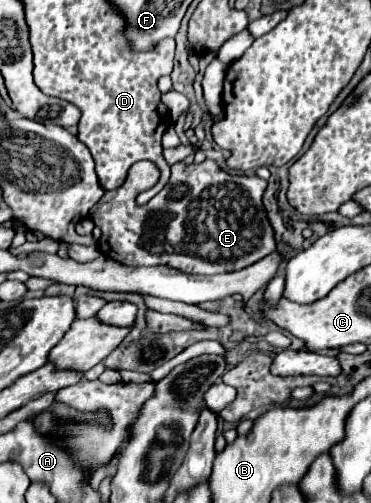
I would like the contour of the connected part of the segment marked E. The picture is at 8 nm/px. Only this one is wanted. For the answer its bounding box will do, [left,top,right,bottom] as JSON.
[92,160,276,274]

